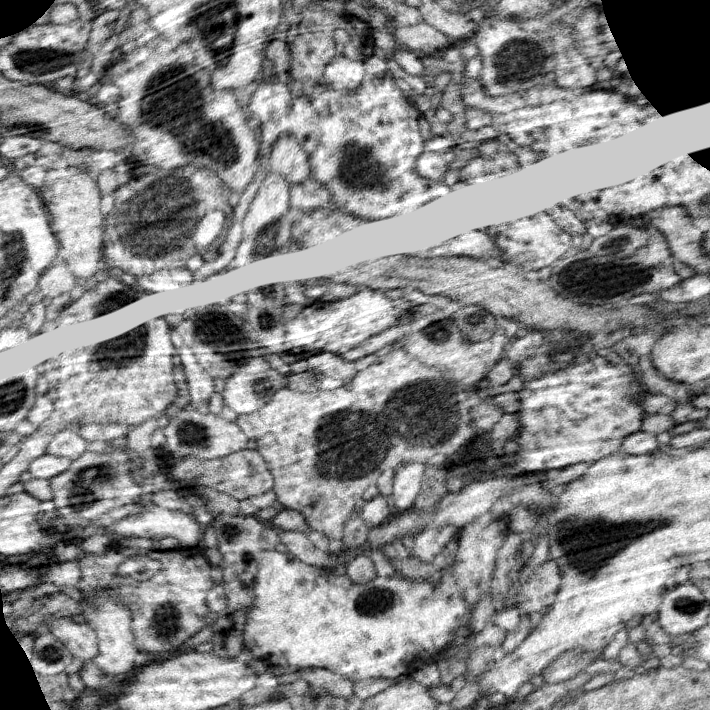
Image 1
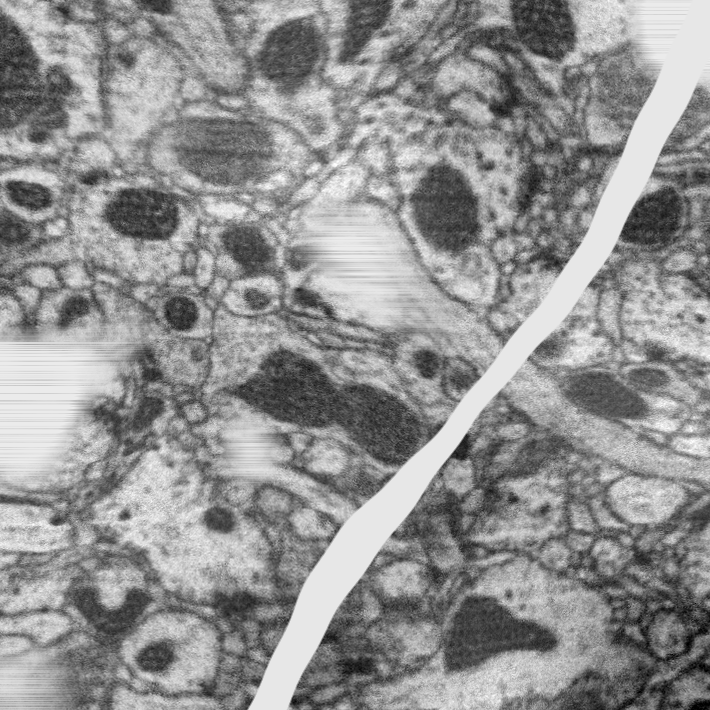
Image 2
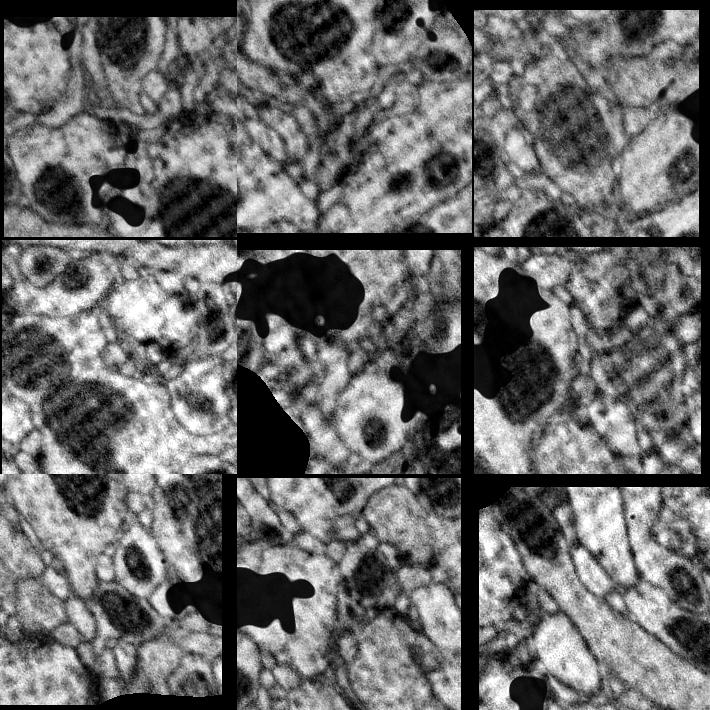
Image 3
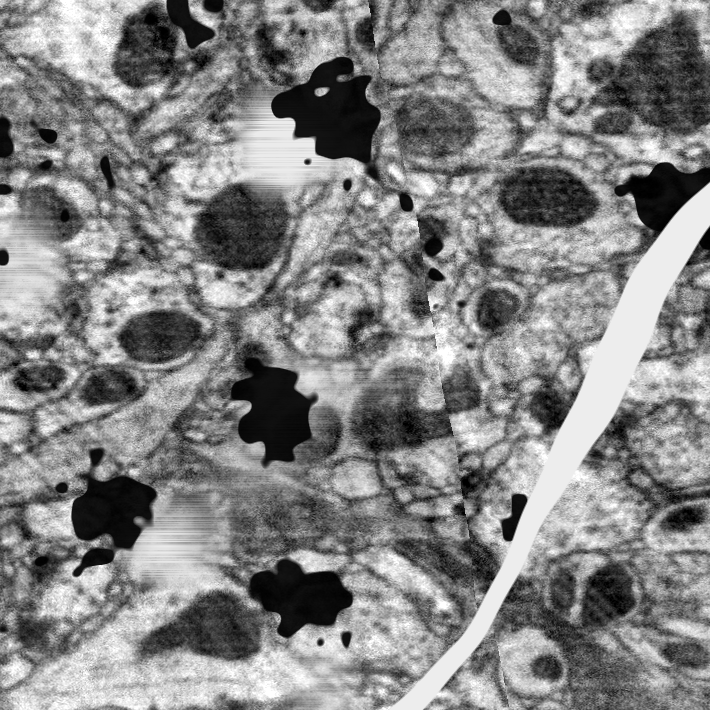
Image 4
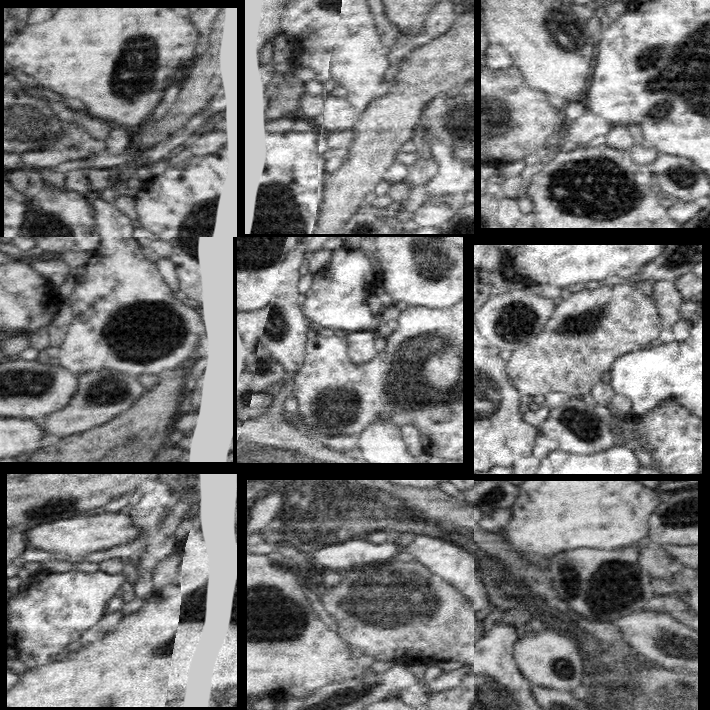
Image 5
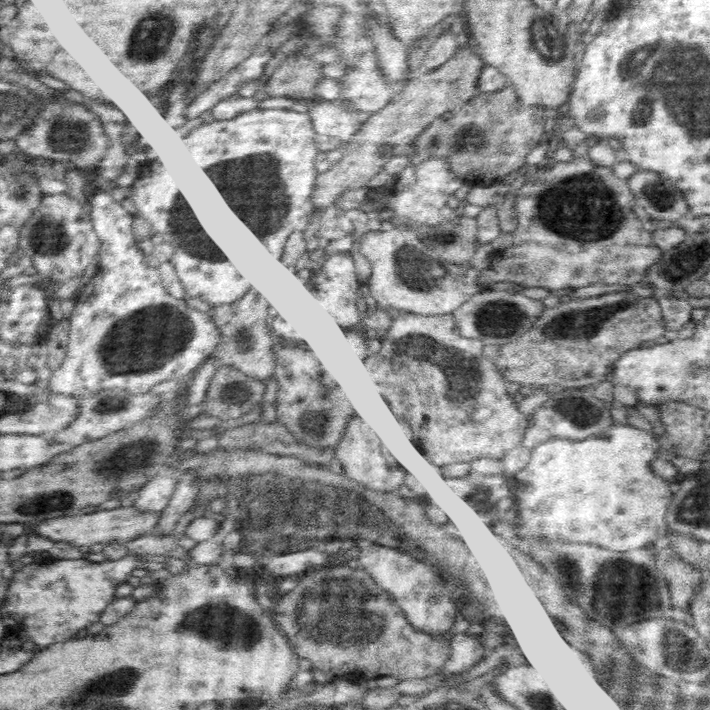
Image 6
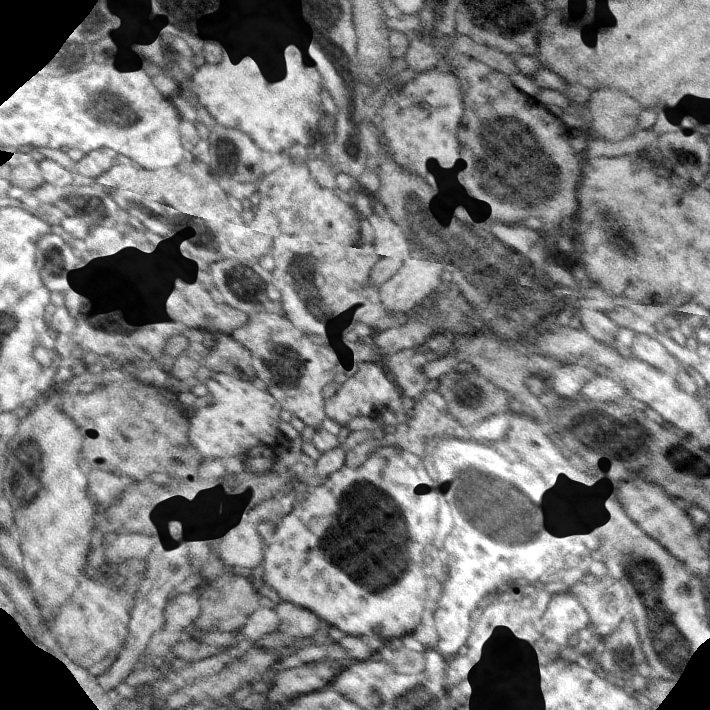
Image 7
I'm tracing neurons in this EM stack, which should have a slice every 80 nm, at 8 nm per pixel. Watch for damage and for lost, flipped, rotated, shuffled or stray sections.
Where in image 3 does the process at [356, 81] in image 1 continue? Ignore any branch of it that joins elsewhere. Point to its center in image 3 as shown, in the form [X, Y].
[259, 133]

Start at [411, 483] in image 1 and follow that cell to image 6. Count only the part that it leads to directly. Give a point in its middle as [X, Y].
[360, 454]

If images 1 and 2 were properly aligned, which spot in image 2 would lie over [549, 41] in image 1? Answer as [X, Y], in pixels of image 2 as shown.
[688, 214]

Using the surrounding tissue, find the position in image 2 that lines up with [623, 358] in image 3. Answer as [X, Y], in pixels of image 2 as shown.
[455, 534]

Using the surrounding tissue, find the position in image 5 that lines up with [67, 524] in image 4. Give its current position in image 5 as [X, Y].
[66, 541]

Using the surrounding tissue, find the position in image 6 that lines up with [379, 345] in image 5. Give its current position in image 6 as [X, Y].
[369, 342]

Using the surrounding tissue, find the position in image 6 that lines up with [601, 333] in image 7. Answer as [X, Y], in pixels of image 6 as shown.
[202, 527]

